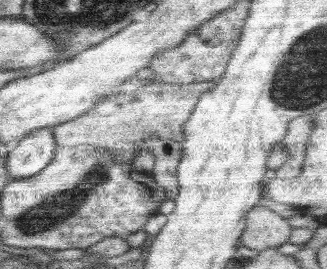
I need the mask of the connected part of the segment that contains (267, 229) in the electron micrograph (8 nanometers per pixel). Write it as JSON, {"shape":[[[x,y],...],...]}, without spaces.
{"shape":[[[255,206],[246,214],[246,227],[240,244],[258,251],[285,244],[291,236],[288,219],[268,208]]]}

